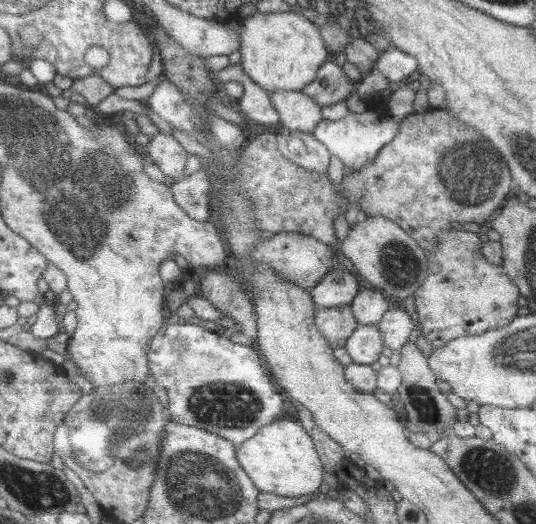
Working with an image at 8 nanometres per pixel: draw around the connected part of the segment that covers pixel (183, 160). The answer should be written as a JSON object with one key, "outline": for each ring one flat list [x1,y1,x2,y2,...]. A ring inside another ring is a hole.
{"outline":[[157,132,144,150,148,158,162,171,166,180,176,182,186,177,190,154,171,134]]}

